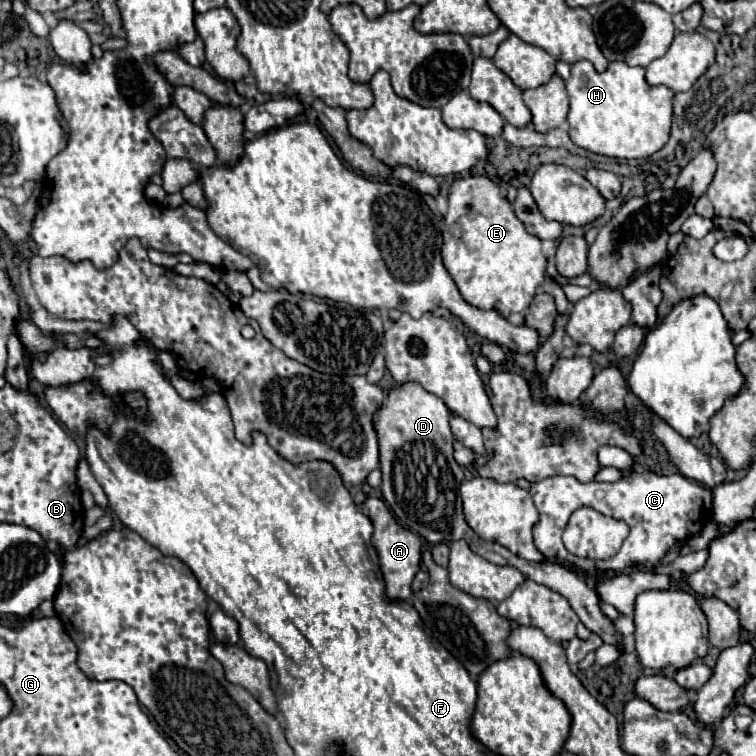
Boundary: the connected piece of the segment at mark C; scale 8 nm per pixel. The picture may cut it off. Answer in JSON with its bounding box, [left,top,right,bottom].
[531,473,711,571]

